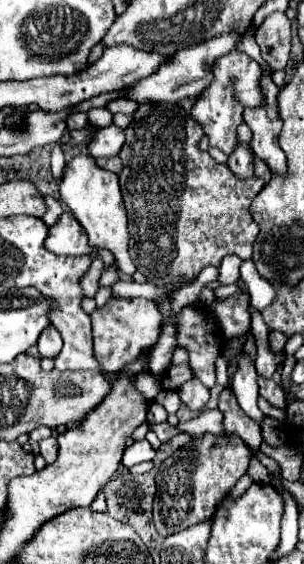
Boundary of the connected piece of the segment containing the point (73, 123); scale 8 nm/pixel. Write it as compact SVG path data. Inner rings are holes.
M72 113L68 119L66 119L66 127L68 129L82 129L88 125L88 115L86 113Z

